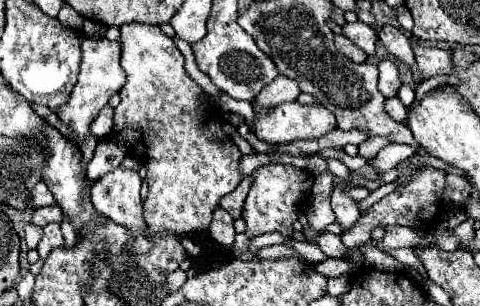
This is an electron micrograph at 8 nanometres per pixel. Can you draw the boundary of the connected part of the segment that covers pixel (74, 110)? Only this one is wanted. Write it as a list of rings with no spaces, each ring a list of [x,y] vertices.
[[[84,37],[78,83],[74,85],[68,103],[62,105],[60,111],[56,111],[60,121],[68,129],[72,129],[80,139],[84,139],[90,133],[90,123],[94,115],[98,115],[98,111],[108,105],[110,95],[118,93],[126,83],[118,57],[120,57],[120,41],[108,41],[106,37]]]

